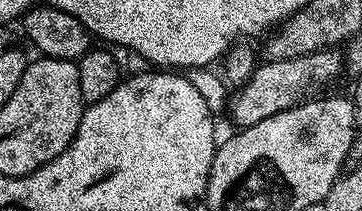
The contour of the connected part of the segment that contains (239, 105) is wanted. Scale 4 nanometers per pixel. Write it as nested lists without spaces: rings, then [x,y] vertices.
[[[337,48],[321,49],[308,55],[300,55],[283,61],[263,60],[254,73],[231,96],[228,117],[235,121],[235,126],[245,127],[268,119],[280,111],[288,111],[293,105],[317,98],[338,76],[344,73],[344,57]]]

